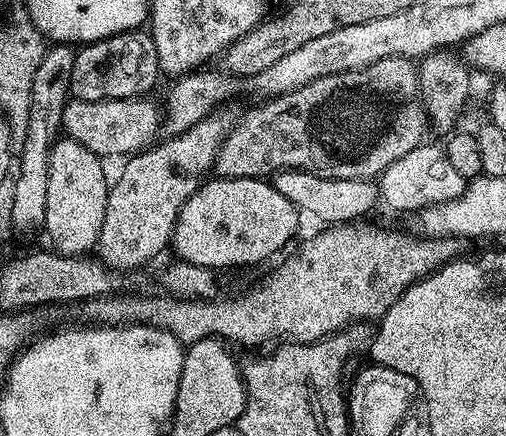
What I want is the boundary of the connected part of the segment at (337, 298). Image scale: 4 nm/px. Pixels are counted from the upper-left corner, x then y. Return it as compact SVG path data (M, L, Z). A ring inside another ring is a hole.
M366 223L323 228L323 233L308 238L299 247L298 253L292 254L287 261L279 260L279 265L259 285L236 294L234 298L222 295L208 301L190 301L169 295L137 297L131 291L123 291L109 297L93 297L90 301L81 302L81 320L96 325L154 325L158 329L169 329L170 334L183 343L199 341L205 337L217 337L235 346L258 345L265 337L282 337L278 339L309 343L329 338L355 323L377 322L390 310L392 303L400 299L404 291L408 291L408 287L415 285L421 277L435 273L441 265L447 265L461 254L458 252L461 251L463 242L457 237L413 237L398 229L381 229L378 225L362 224Z

